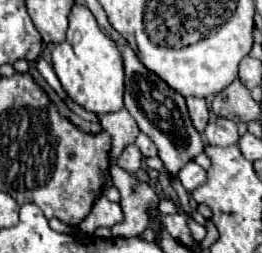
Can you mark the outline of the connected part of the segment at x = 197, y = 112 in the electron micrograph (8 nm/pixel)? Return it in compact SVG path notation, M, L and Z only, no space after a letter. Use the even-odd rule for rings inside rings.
M188 96L186 104L188 104L188 110L190 110L190 116L192 116L192 122L194 122L196 130L204 132L204 128L208 124L208 116L210 116L206 100L204 98L196 98L196 96Z

